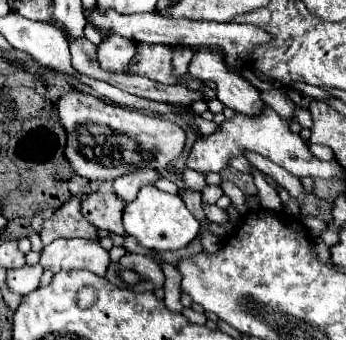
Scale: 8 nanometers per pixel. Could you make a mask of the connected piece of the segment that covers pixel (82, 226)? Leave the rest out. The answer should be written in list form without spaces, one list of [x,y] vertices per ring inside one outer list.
[[[72,197],[68,203],[64,203],[60,209],[56,209],[54,215],[42,223],[40,237],[42,237],[44,245],[52,243],[58,237],[98,239],[96,227],[92,227],[80,213],[80,197]]]

